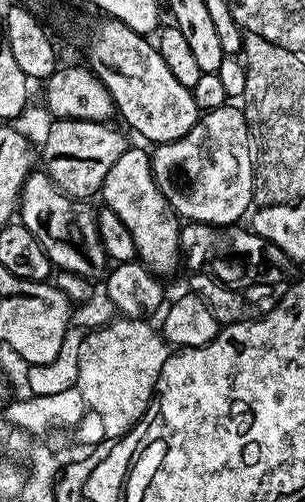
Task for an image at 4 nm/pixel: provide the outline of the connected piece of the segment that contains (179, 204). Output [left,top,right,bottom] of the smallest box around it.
[150,106,255,225]

